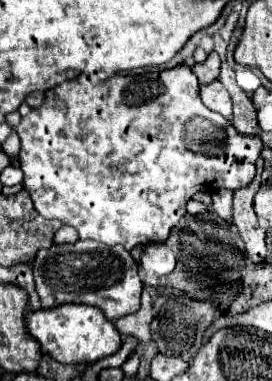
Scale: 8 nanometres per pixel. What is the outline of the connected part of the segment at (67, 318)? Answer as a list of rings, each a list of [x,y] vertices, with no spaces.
[[[56,305],[52,309],[36,309],[26,315],[28,333],[40,343],[40,347],[60,363],[94,363],[100,357],[112,355],[120,349],[122,337],[112,321],[92,309],[92,305]]]

